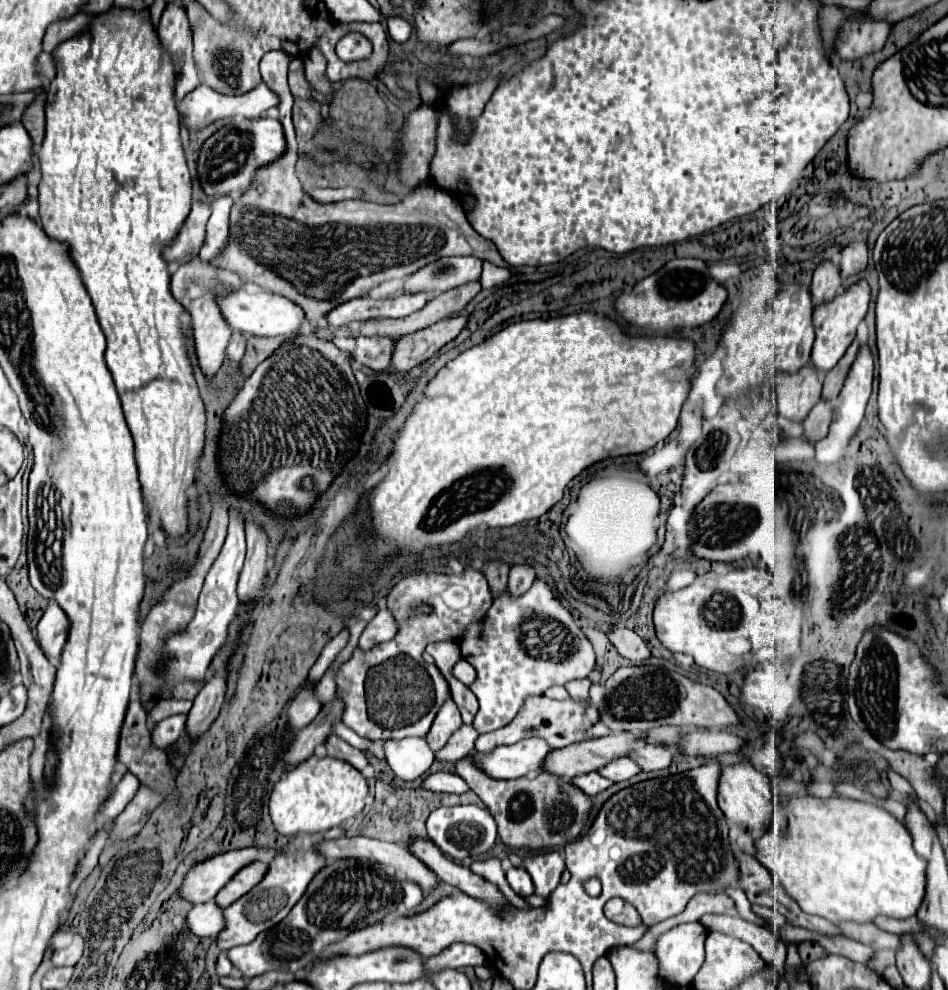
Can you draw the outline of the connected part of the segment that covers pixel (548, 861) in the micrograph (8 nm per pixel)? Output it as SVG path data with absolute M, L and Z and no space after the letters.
M547 852L547 854L537 854L531 858L525 858L525 870L533 878L535 884L535 894L549 898L551 892L559 886L559 878L565 870L565 862L559 852Z

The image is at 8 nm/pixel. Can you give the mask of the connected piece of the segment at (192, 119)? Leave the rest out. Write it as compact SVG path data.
M261 82L259 86L255 86L253 90L239 94L239 96L227 96L227 94L219 94L217 90L209 88L207 84L199 84L189 96L185 96L185 100L181 100L181 104L177 104L177 110L181 116L185 116L187 128L203 128L207 124L211 124L213 120L219 118L227 118L227 116L245 116L245 118L259 118L263 116L263 112L271 106L279 104L279 96L265 84Z

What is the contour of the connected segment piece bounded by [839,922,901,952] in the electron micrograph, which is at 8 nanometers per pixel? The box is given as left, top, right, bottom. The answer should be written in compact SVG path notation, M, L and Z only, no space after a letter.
M841 922L839 926L843 930L845 936L849 936L851 940L857 940L865 946L871 946L873 950L893 950L899 952L901 948L901 936L899 934L889 934L881 928L877 928L875 924L855 924L855 922Z

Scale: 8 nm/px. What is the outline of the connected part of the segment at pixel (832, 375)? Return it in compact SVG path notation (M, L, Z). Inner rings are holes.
M855 338L855 340L851 342L851 346L847 348L845 356L841 358L841 362L825 376L825 382L823 382L823 400L835 402L835 398L839 396L839 392L841 392L841 388L843 388L843 384L845 384L845 378L847 378L849 368L851 368L851 364L853 364L855 358L857 358L859 348L861 348L861 344L859 344L859 340Z

